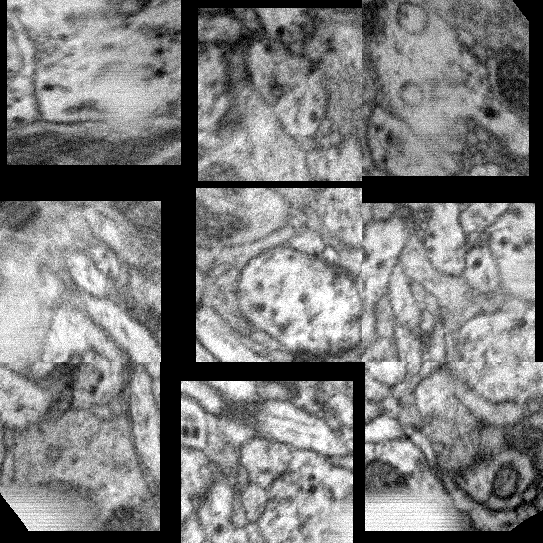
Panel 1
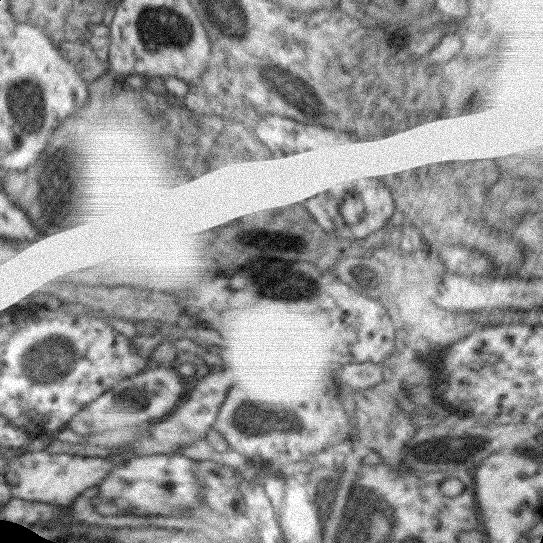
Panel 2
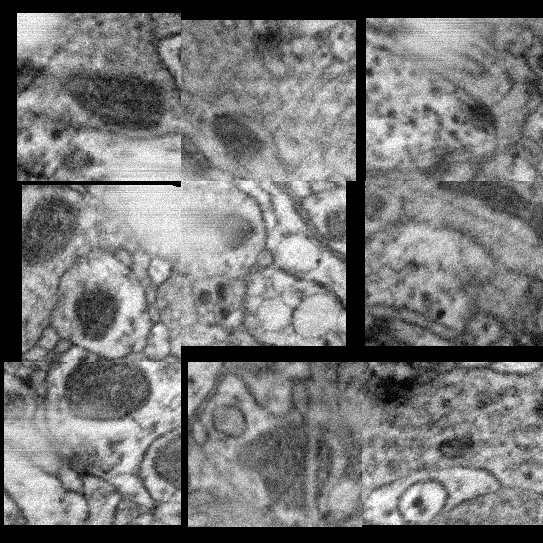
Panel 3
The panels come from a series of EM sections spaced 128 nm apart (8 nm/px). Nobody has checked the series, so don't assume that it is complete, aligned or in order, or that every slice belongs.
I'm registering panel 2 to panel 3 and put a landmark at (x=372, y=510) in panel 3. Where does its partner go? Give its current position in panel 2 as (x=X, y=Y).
(x=385, y=221)

